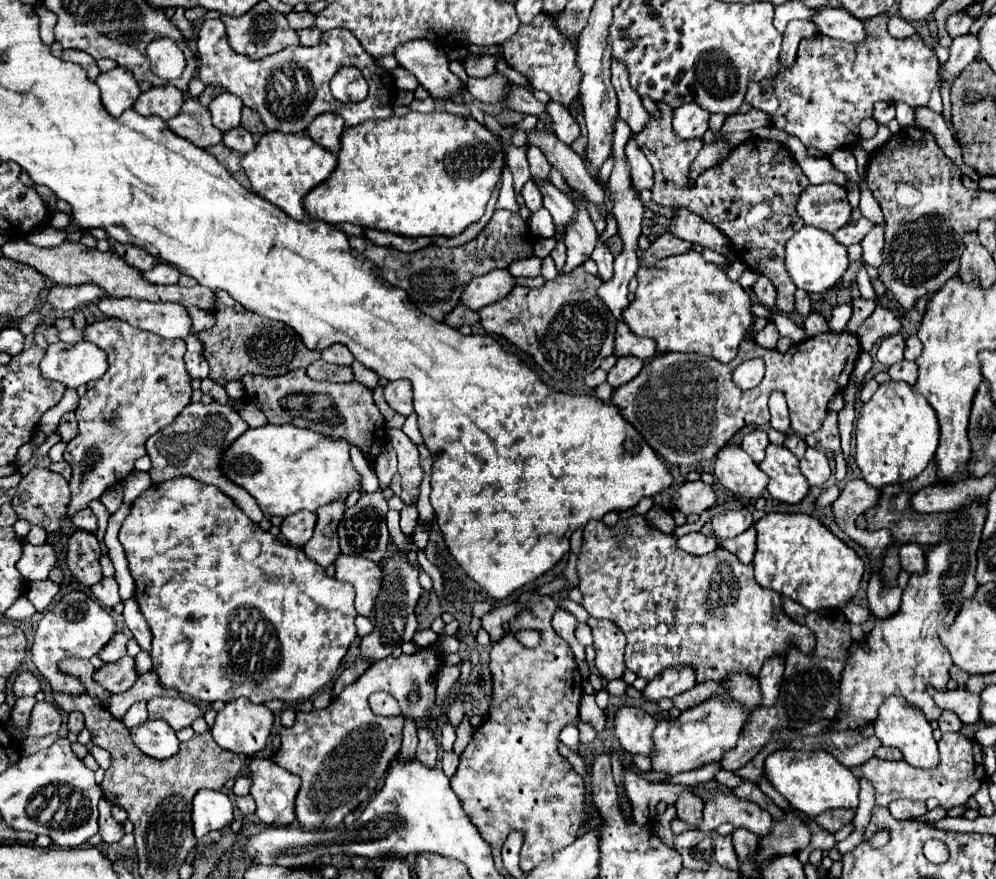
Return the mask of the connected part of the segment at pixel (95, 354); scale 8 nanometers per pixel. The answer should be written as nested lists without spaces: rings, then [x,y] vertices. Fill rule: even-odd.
[[[84,340],[76,344],[50,344],[40,362],[42,376],[46,380],[58,380],[66,384],[66,388],[78,388],[90,380],[98,380],[104,376],[106,368],[108,360],[104,352]]]

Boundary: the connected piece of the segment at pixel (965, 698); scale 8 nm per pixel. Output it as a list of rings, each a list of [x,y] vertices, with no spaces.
[[[948,690],[948,692],[932,692],[932,698],[940,708],[952,710],[966,724],[980,722],[980,696],[970,694],[968,690]]]

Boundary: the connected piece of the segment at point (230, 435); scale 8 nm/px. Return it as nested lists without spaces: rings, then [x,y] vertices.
[[[200,402],[188,404],[168,428],[162,428],[154,436],[150,436],[146,442],[146,450],[152,460],[152,470],[150,470],[152,482],[158,484],[158,482],[172,480],[178,476],[190,476],[194,480],[214,484],[254,524],[260,524],[264,514],[260,512],[260,506],[256,504],[256,500],[252,500],[252,496],[248,496],[248,492],[244,492],[242,488],[236,488],[236,484],[228,484],[228,480],[224,480],[220,476],[220,452],[224,452],[224,448],[228,448],[228,444],[232,444],[246,430],[248,430],[248,424],[240,418],[240,414],[232,406],[222,406],[218,402],[212,402],[208,406],[204,406]]]

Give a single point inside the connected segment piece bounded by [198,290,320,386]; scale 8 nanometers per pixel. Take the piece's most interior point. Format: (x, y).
(240, 343)

